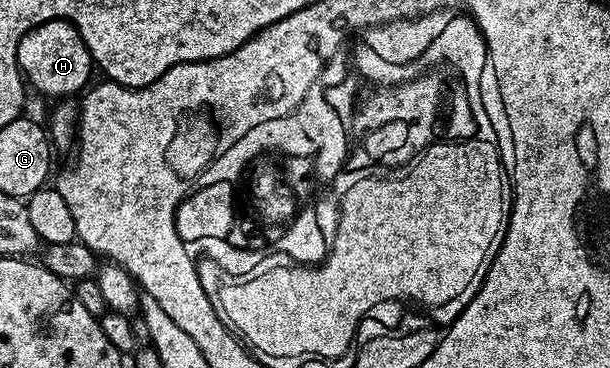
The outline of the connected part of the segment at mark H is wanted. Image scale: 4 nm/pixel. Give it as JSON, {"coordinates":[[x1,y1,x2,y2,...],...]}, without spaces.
{"coordinates":[[61,18,35,26,25,36,21,36,17,60,25,82,28,82,37,93,44,94,47,98,55,98,54,100,62,99,64,96,75,96,71,95,75,93,78,95,92,81,90,78,93,63,89,48,85,40,81,40,75,25]]}

